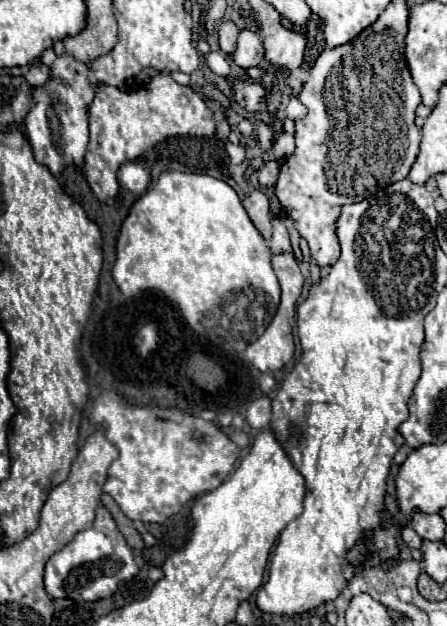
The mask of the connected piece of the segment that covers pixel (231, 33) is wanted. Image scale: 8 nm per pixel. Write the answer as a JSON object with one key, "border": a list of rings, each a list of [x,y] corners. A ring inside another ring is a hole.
{"border":[[[224,21],[218,29],[218,37],[220,37],[220,51],[224,51],[226,55],[232,55],[236,49],[238,27],[232,21]]]}

